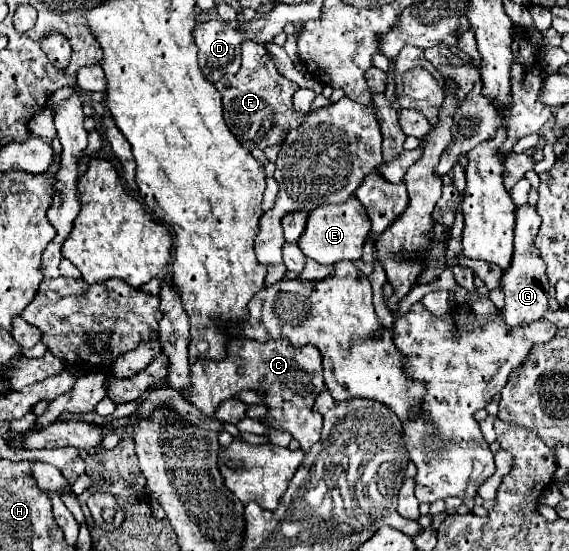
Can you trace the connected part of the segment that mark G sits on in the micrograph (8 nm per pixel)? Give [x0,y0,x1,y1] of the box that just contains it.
[502,205,548,325]

